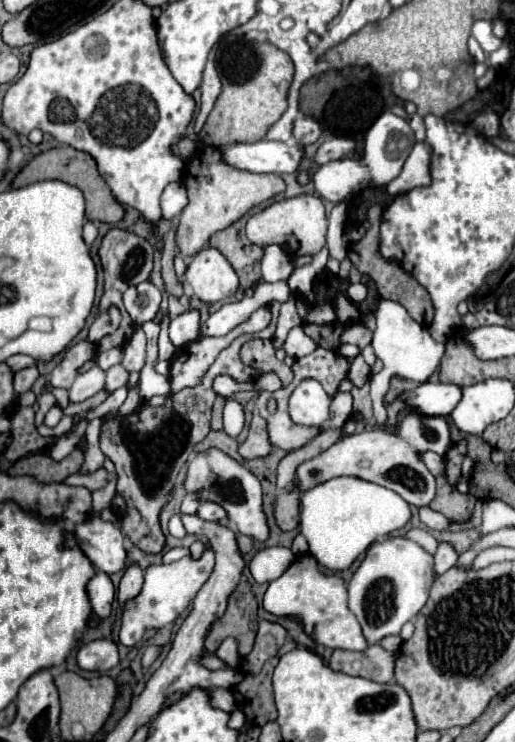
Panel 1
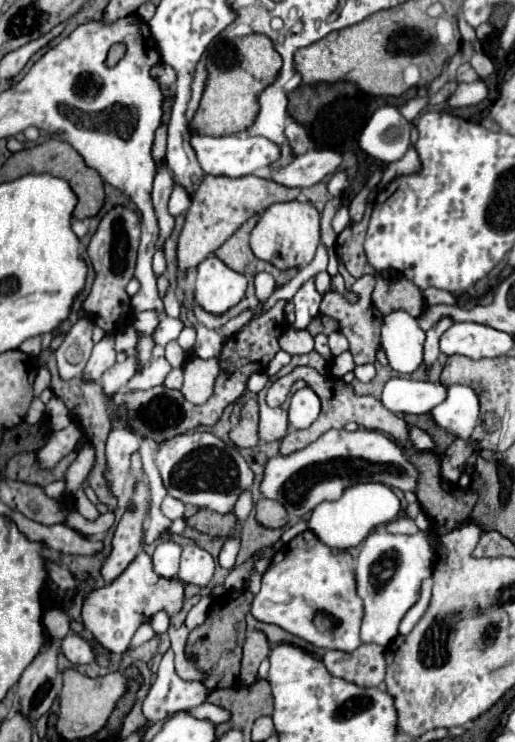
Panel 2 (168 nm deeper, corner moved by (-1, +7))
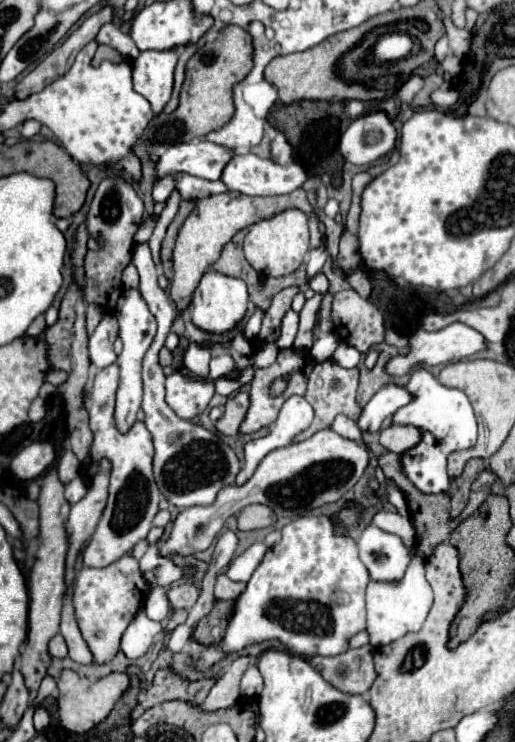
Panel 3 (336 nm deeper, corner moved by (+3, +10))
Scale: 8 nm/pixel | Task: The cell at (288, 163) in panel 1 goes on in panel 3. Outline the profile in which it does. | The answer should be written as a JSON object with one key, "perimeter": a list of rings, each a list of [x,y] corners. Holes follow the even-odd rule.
{"perimeter":[[[190,141],[172,145],[154,163],[156,183],[164,175],[176,177],[178,173],[194,175],[208,181],[218,181],[224,165],[228,163],[228,153],[234,151],[228,147],[212,145],[210,141]]]}

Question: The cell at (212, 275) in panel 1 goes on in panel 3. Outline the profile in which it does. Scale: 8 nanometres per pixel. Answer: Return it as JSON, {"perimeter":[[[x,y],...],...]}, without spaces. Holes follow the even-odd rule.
{"perimeter":[[[208,271],[204,273],[200,285],[194,291],[194,299],[192,299],[192,323],[206,331],[206,333],[228,333],[232,331],[246,315],[248,309],[248,289],[246,283],[236,279],[236,277],[224,277],[222,273],[216,271]]]}

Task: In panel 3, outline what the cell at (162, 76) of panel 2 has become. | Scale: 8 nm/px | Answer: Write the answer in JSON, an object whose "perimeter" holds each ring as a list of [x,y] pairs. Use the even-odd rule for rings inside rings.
{"perimeter":[[[176,49],[142,51],[132,63],[134,91],[150,101],[154,113],[160,113],[172,95],[176,59]]]}

